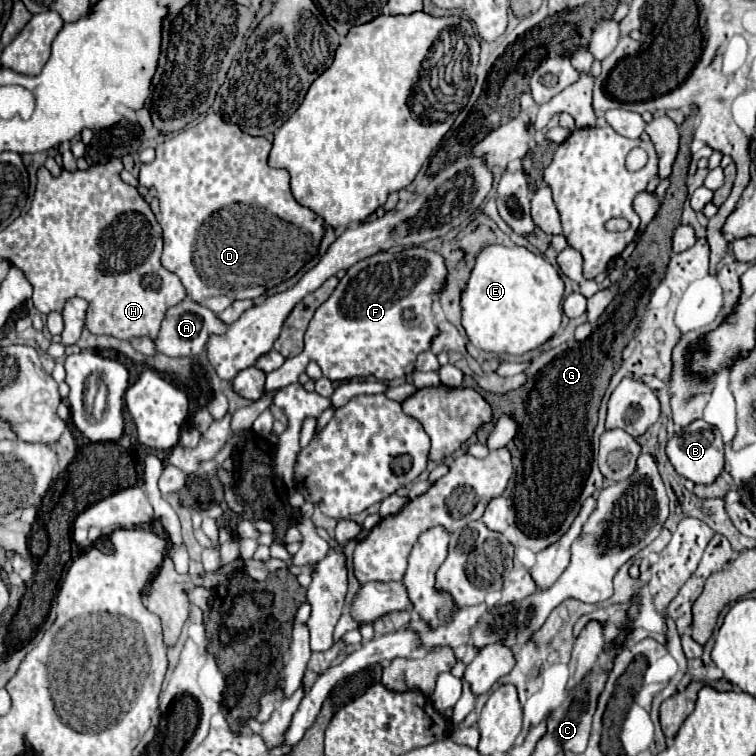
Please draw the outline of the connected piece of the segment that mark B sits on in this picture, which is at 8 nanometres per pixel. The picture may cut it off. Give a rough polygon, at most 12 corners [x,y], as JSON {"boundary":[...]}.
{"boundary":[[697,419],[665,447],[675,471],[709,485],[723,471],[721,433]]}

